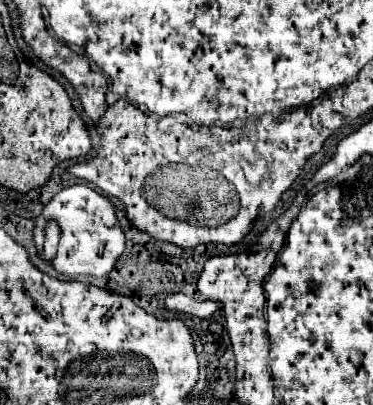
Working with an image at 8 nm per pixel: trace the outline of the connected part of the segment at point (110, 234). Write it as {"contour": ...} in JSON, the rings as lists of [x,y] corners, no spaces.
{"contour":[[[72,185],[52,197],[50,219],[56,219],[62,227],[62,239],[60,239],[58,253],[54,259],[50,259],[50,265],[60,275],[104,277],[114,269],[116,259],[122,255],[126,247],[124,245],[126,239],[124,239],[124,233],[120,229],[120,223],[116,219],[116,211],[110,199],[96,193],[88,185]]]}

